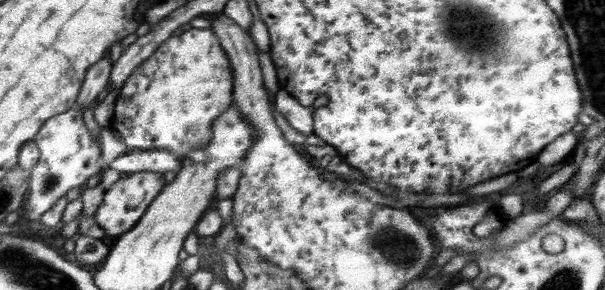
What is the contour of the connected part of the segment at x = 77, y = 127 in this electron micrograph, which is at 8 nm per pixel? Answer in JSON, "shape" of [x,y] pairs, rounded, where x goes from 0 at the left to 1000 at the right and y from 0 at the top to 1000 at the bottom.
{"shape":[[[126,372],[81,407],[56,466],[55,486],[64,510],[63,562],[50,583],[46,631],[46,700],[41,707],[43,759],[64,759],[119,648],[137,648],[144,621],[164,600],[175,566],[167,552],[167,500],[149,462],[136,383]]]}

